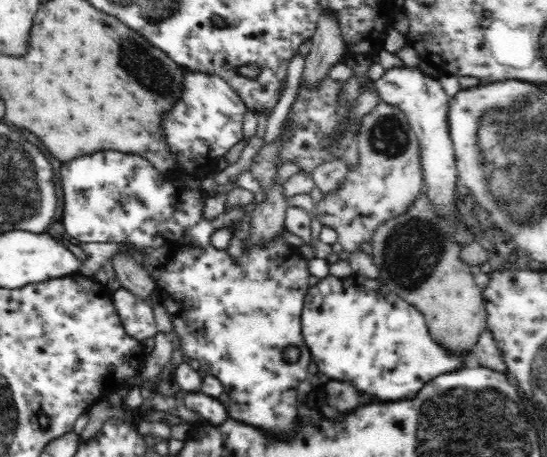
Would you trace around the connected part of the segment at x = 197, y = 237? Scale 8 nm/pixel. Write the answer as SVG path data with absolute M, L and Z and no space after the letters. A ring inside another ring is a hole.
M120 151L84 155L60 167L60 183L64 191L66 233L82 243L128 243L130 249L123 253L147 269L155 281L153 293L163 301L164 309L171 316L183 355L200 361L207 374L223 383L229 397L225 406L227 417L257 427L273 437L284 439L292 435L298 427L296 389L308 377L308 365L312 361L301 329L302 307L311 273L299 247L288 245L282 233L264 245L245 247L244 241L250 237L246 229L251 215L246 214L242 206L224 211L216 219L207 219L203 216L206 196L202 189L188 188L180 178L166 177L138 155ZM218 229L233 229L234 237L228 249L218 250L212 246L211 237ZM288 345L296 345L302 351L297 362L284 359L282 351Z

